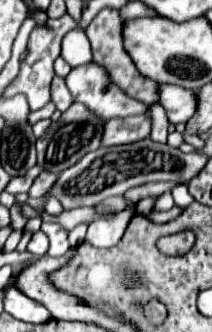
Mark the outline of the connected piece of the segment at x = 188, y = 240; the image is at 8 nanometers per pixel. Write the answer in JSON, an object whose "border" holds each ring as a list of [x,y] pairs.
{"border":[[[184,230],[172,236],[162,236],[158,240],[158,248],[164,254],[184,254],[194,246],[194,242],[196,242],[196,234],[192,230]]]}

